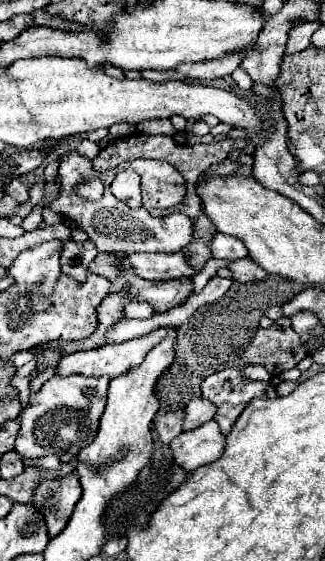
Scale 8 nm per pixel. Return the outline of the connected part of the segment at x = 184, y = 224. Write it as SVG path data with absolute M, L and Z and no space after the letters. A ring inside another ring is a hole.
M76 151L62 155L60 173L58 173L62 191L60 191L58 199L50 203L50 207L60 211L64 217L76 221L80 227L84 227L88 237L98 245L98 251L116 251L116 253L128 253L128 255L130 253L178 253L178 251L182 251L192 241L194 221L182 213L172 213L168 217L152 217L144 211L144 207L130 209L128 205L118 201L110 191L110 183L116 177L116 173L118 173L118 169L106 171L106 173L94 171L92 161L78 155ZM92 177L100 177L104 183L102 205L94 203L94 201L86 201L84 197L76 195L76 185L90 181Z

